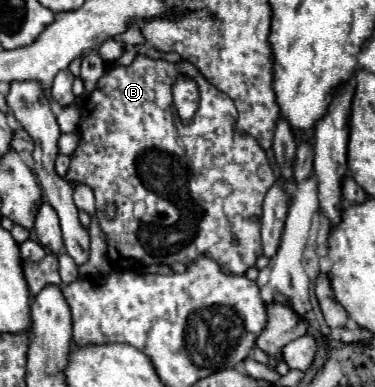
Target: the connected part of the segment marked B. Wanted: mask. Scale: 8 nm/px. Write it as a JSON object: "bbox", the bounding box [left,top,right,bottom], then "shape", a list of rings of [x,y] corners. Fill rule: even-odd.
{"bbox":[64,54,276,276],"shape":[[[138,54],[128,68],[116,66],[106,70],[82,108],[78,122],[80,144],[72,154],[72,162],[64,178],[70,184],[86,184],[92,188],[96,196],[96,216],[106,236],[108,258],[112,262],[118,264],[130,260],[138,268],[152,264],[172,266],[174,262],[190,266],[200,256],[210,256],[224,274],[232,276],[242,276],[250,266],[254,266],[256,258],[262,254],[262,200],[268,188],[276,184],[276,176],[258,142],[234,132],[236,116],[238,112],[234,102],[224,92],[216,90],[188,60],[168,62]],[[178,74],[192,76],[200,88],[200,106],[190,126],[180,124],[176,108],[170,106],[170,86]],[[108,202],[118,206],[114,220],[106,220],[104,216],[104,206]]]}

